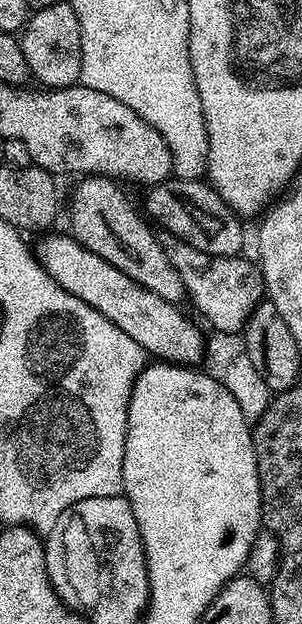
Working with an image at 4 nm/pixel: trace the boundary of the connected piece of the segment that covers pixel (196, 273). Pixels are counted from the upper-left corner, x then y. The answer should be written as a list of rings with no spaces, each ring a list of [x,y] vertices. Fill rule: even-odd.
[[[167,233],[161,234],[159,241],[166,257],[170,257],[170,265],[174,265],[178,277],[182,277],[185,296],[190,303],[192,299],[201,317],[224,335],[243,332],[250,313],[266,295],[259,266],[240,255],[207,255],[202,249],[194,249],[194,245]]]

